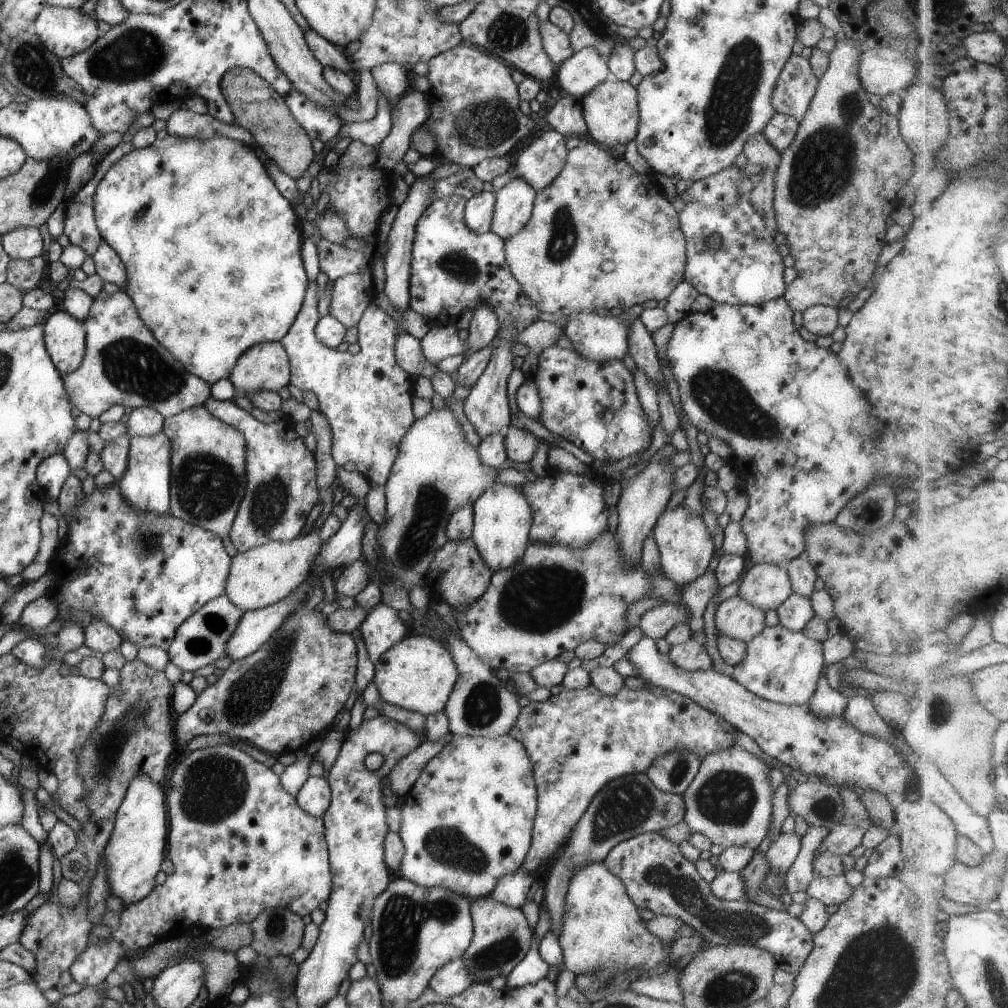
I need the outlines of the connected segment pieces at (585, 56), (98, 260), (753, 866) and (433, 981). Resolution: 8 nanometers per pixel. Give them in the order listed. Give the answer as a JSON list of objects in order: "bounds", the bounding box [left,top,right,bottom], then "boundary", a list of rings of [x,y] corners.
[{"bounds":[555,46,606,98],"boundary":[[[592,46],[575,51],[555,69],[559,88],[569,95],[582,98],[596,84],[606,80],[606,59]]]},{"bounds":[91,242,126,290],"boundary":[[[105,242],[99,243],[98,249],[91,255],[97,276],[106,282],[115,283],[119,290],[126,287],[126,270],[117,253]]]},{"bounds":[739,850,787,911],"boundary":[[[755,850],[751,860],[739,871],[746,888],[746,896],[743,900],[747,899],[770,909],[785,911],[787,906],[781,903],[778,898],[769,892],[763,893],[760,890],[760,882],[769,871],[770,866],[766,861],[765,853]]]},{"bounds":[428,958,471,997],"boundary":[[[459,958],[438,968],[429,979],[428,986],[437,994],[450,997],[463,992],[469,983],[471,983],[470,976]]]}]

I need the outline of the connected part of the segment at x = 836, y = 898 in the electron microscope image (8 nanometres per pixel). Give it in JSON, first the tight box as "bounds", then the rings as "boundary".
{"bounds":[804,875,853,906],"boundary":[[[844,875],[818,879],[813,877],[804,892],[807,897],[819,899],[827,906],[829,904],[838,905],[847,900],[851,896],[853,888],[847,885]]]}

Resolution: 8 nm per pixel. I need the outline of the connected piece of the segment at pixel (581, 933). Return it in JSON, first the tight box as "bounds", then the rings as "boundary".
{"bounds":[558,862,686,979],"boundary":[[[602,862],[589,863],[578,871],[572,871],[568,891],[564,896],[564,913],[559,930],[558,943],[562,954],[562,965],[565,970],[575,975],[590,971],[606,971],[615,976],[615,974],[635,971],[638,979],[648,979],[665,973],[675,964],[679,964],[681,969],[686,964],[686,960],[682,958],[669,960],[670,946],[646,929],[644,922],[639,917],[637,907],[627,896],[623,883],[610,873]]]}

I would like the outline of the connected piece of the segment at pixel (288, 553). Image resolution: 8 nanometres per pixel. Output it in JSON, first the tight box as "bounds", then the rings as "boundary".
{"bounds":[224,531,322,611],"boundary":[[[315,531],[297,535],[290,541],[269,541],[248,548],[230,558],[230,567],[225,579],[224,595],[244,611],[260,609],[287,596],[308,578],[312,559],[322,540]]]}

